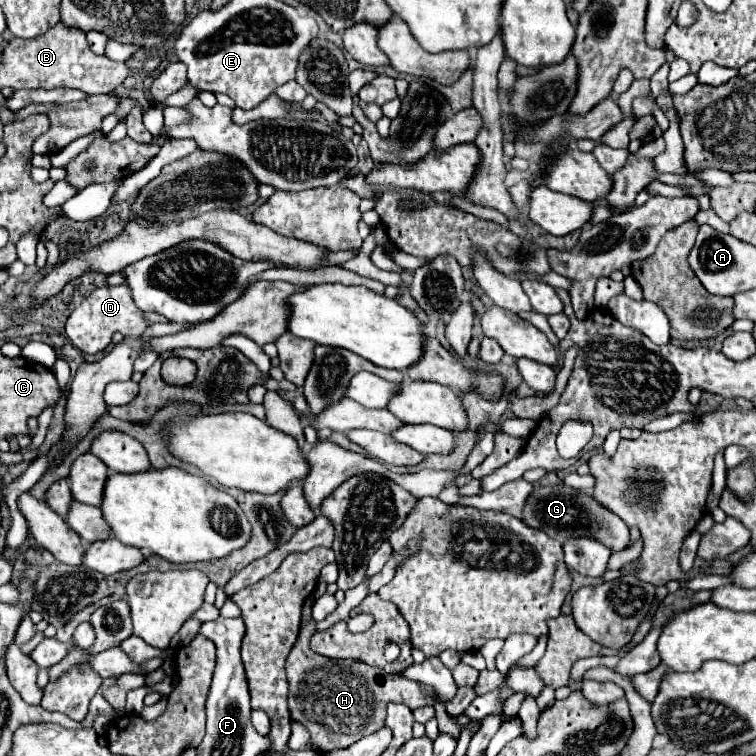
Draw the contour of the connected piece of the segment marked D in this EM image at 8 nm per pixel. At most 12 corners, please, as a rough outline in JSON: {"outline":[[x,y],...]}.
{"outline":[[127,285],[99,287],[67,319],[67,339],[99,353],[115,331],[149,327]]}

